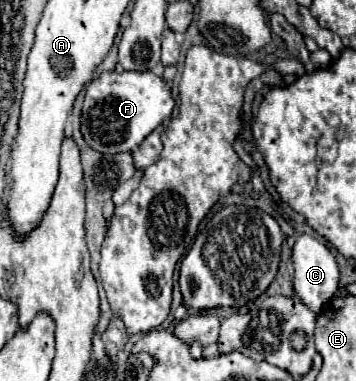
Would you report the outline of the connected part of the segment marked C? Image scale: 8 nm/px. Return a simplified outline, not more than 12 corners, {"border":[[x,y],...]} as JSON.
{"border":[[301,234],[293,288],[319,312],[339,288],[339,264],[325,244]]}

